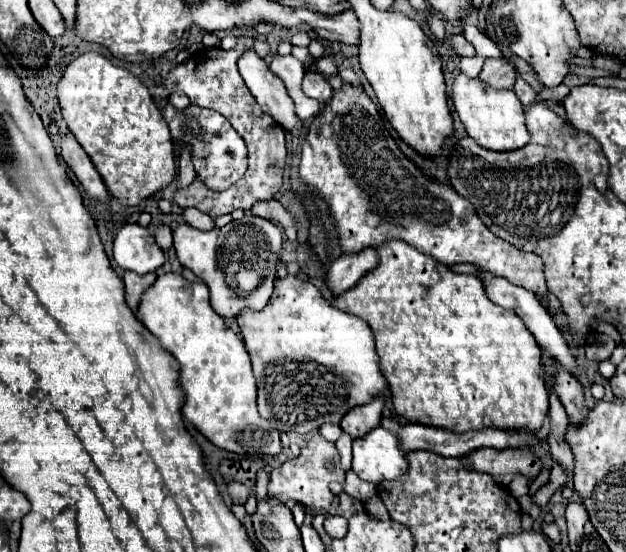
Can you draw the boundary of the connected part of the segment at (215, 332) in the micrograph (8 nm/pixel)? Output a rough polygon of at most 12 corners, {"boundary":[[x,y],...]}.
{"boundary":[[160,275],[136,317],[180,363],[216,447],[282,453],[248,351],[208,287]]}

